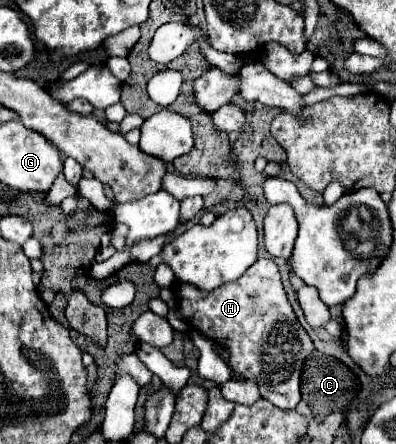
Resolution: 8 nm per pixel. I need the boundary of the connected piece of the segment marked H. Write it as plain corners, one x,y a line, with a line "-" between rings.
259,259
239,279
213,291
179,285
179,311
193,329
229,349
229,367
243,379
255,381
261,397
281,409
297,407
301,399
301,367
305,357
313,353
313,343
297,321
287,301
279,269
271,259

